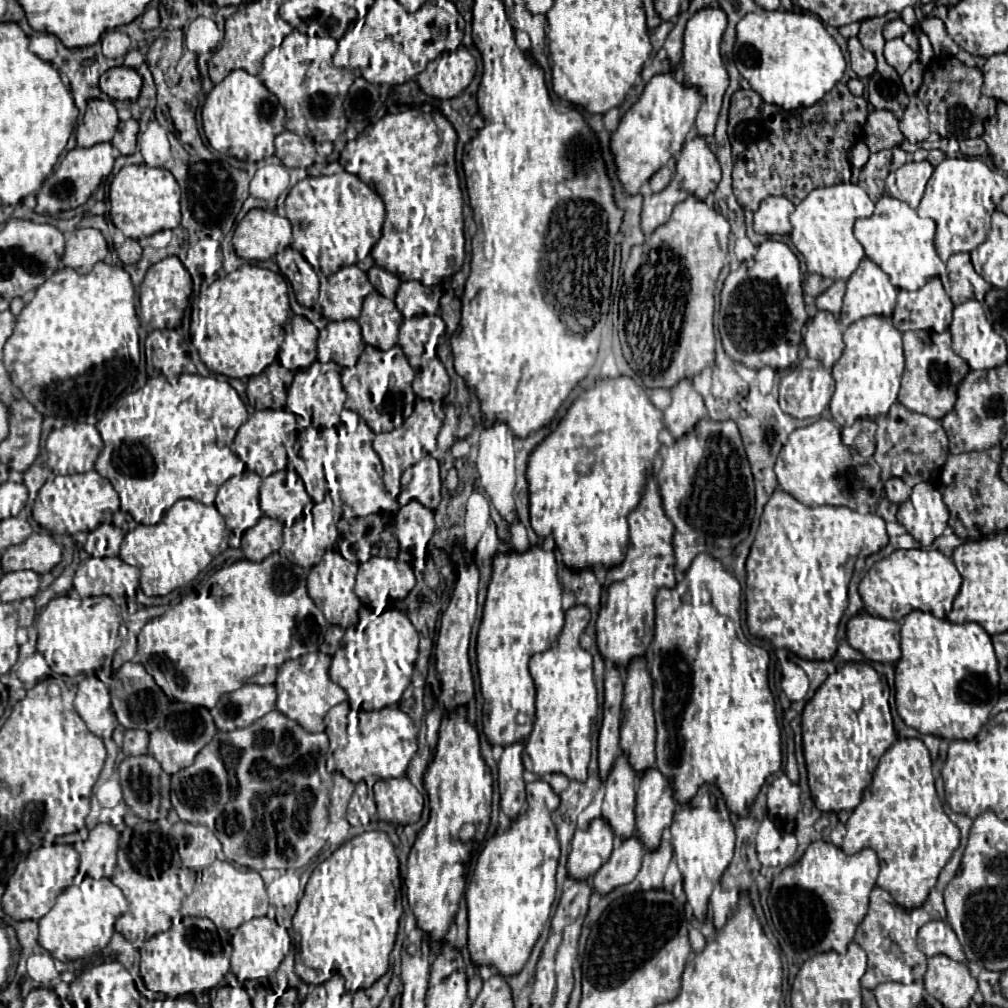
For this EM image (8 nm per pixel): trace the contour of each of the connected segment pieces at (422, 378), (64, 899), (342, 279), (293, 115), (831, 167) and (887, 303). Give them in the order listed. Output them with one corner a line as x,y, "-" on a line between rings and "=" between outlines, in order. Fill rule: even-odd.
436,356
425,366
419,368
413,380
413,390
419,398
427,398
439,404
449,392
449,375
441,360
=
101,878
101,886
91,886
89,900
85,900
85,894
81,886
69,886
63,894
57,896
57,902
45,918
39,922
39,944
57,960
69,962
83,956
89,956
93,952
103,950
111,936
113,936
113,924
115,920
125,914
129,908
123,892
109,882
109,878
=
345,266
327,276
319,296
323,316
327,320
359,318
365,296
373,290
367,274
357,266
=
294,29
281,46
273,48
265,56
263,68
259,72
261,82
279,98
281,106
287,112
285,128
289,132
295,132
297,136
307,136
313,142
333,142
347,128
343,100
355,76
351,70
339,70
333,66
331,58
337,46
337,40
328,34
319,36
310,32
308,36
=
837,82
821,102
797,110
781,110
763,102
753,90
737,90
731,98
727,128
733,146
733,194
737,202
755,212
767,196
785,196
799,204
815,188
849,182
847,152
861,140
867,114
867,100
853,96
843,82
-
741,98
747,98
749,106
739,112
737,102
=
869,258
847,280
847,292
841,308
841,324
849,326
865,316
891,316
896,304
897,288
889,284
889,276

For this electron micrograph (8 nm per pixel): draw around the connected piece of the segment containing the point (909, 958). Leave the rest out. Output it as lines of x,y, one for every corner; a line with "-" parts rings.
875,888
871,892
871,902
869,902
869,912
863,918
863,924
859,924
855,932
855,942
867,952
867,972
861,978
861,986
873,990
879,982
901,982
901,984
911,984
917,980
923,980
925,970
927,970
927,956
917,948
917,930
933,920
931,912
937,912
939,918
945,918
943,910
943,896
933,892
931,898
917,910
905,910
899,904
893,902
891,894
885,892
883,888

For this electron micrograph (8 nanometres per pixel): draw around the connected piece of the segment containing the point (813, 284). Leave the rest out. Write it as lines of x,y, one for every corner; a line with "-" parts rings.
809,274
807,280
805,280
805,284
803,284
803,292
805,292
805,294
811,294
811,296
819,296
819,294
823,294
831,284
833,284
831,278
823,278
823,276
819,276
819,274

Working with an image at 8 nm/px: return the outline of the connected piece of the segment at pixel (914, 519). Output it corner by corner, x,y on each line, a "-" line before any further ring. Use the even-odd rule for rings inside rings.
921,482
913,486
911,494
911,512
899,508
899,520
907,520
907,532
923,546
931,546
931,542
943,534
949,520
949,510
943,504
941,494
929,484

